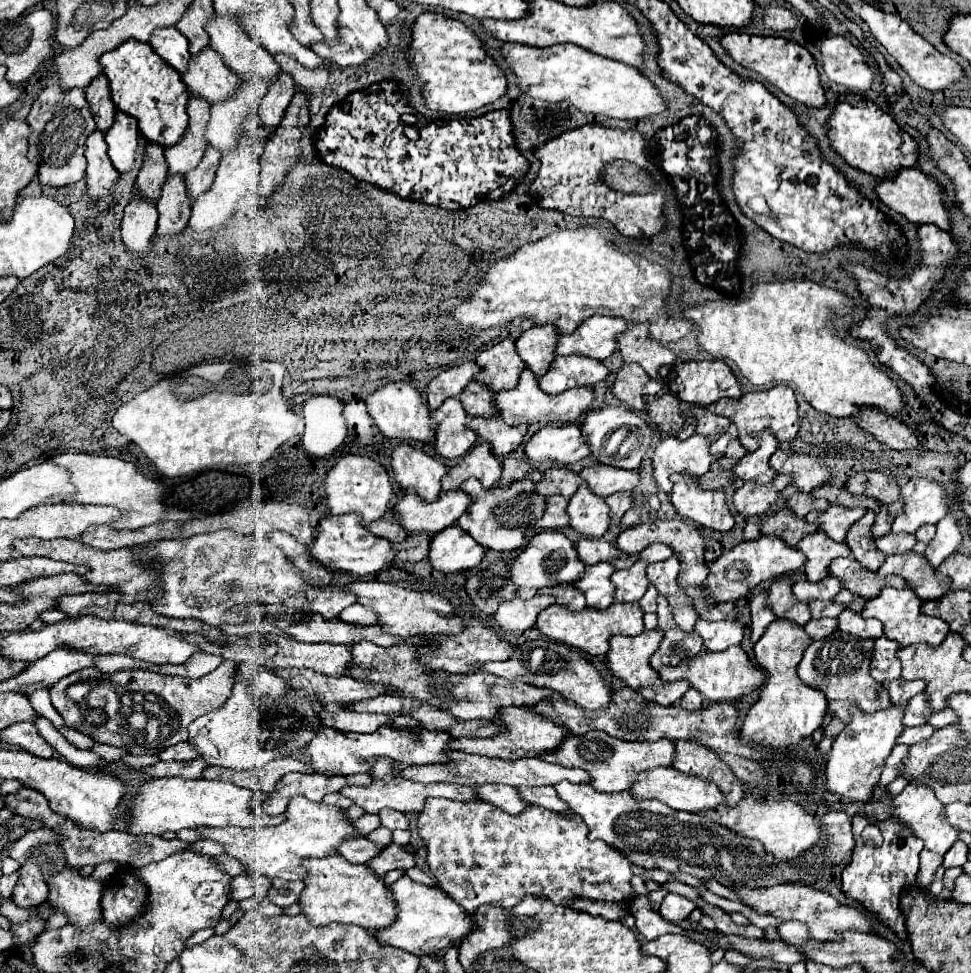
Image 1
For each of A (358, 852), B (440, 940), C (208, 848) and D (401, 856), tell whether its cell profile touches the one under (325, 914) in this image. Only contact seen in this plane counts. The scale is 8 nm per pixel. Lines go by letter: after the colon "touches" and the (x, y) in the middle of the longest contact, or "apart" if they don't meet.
A: touches (349, 860)
B: touches (396, 911)
C: apart
D: touches (374, 871)

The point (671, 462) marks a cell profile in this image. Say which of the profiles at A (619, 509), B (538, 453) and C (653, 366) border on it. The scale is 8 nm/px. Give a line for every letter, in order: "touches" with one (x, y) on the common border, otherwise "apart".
A: apart
B: apart
C: apart

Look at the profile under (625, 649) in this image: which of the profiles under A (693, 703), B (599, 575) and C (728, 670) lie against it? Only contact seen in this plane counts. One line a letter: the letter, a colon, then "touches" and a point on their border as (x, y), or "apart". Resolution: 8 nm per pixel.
A: touches (682, 695)
B: apart
C: touches (674, 681)

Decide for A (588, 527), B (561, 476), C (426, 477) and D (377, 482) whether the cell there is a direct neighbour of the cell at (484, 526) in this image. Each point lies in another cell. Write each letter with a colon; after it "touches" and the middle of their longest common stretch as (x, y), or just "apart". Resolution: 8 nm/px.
A: apart
B: touches (537, 492)
C: apart
D: apart

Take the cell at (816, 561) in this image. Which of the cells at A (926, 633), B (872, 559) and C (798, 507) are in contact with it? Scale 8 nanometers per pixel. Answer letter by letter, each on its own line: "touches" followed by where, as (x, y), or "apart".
A: apart
B: touches (848, 548)
C: apart

